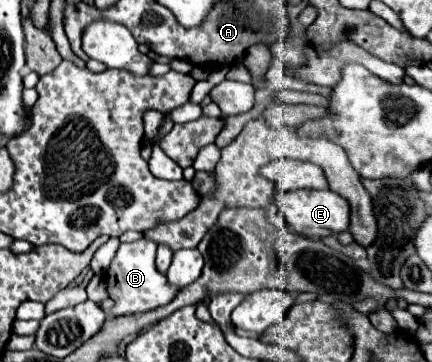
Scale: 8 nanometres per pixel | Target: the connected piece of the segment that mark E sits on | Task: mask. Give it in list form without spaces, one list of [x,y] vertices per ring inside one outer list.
[[[326,189],[326,191],[286,191],[278,193],[276,205],[280,209],[282,219],[288,223],[288,227],[294,233],[300,233],[304,237],[328,237],[338,235],[350,227],[350,203],[340,197],[338,193]]]

